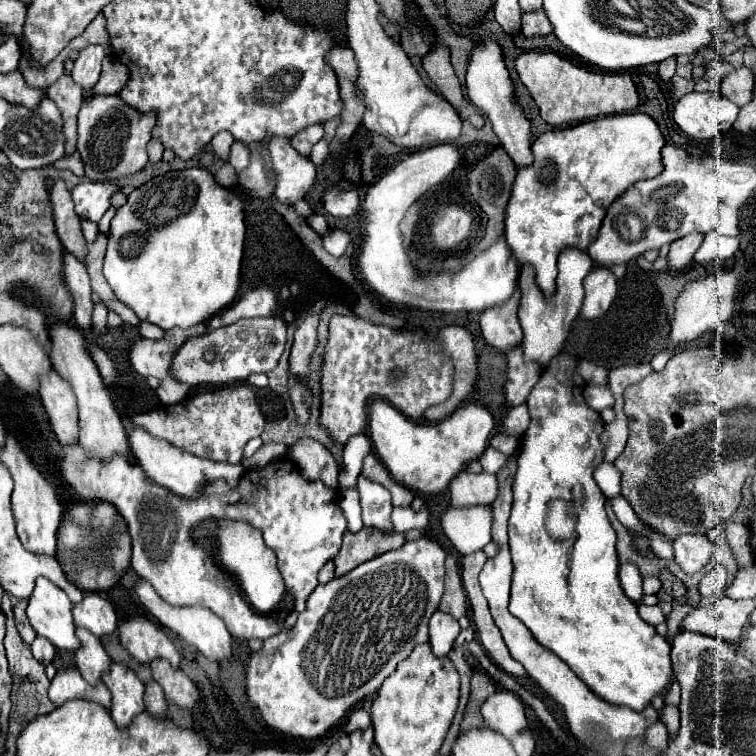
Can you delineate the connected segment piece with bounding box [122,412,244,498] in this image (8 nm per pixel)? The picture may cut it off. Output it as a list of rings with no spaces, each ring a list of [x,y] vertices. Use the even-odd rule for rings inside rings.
[[[122,412],[122,422],[126,428],[126,436],[128,436],[128,444],[130,444],[130,452],[136,458],[136,464],[144,468],[144,472],[158,484],[170,488],[172,492],[192,498],[192,496],[200,496],[200,486],[204,486],[206,482],[224,478],[228,480],[230,486],[236,486],[238,478],[242,476],[244,468],[240,464],[228,464],[228,462],[212,462],[212,460],[204,460],[198,456],[192,456],[188,452],[182,452],[180,448],[176,448],[174,444],[170,444],[168,440],[156,438],[152,434],[148,434],[144,428],[140,426],[132,426],[128,414]]]

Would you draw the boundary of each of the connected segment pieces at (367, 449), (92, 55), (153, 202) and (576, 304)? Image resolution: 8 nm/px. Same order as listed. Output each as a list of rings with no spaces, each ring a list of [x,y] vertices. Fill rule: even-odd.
[[[366,434],[350,438],[350,442],[344,448],[344,464],[338,476],[340,488],[356,488],[356,478],[360,476],[364,456],[368,456],[370,452],[372,452],[372,444]]]
[[[88,46],[80,52],[78,60],[74,62],[72,78],[82,86],[82,88],[94,88],[102,70],[102,60],[104,60],[104,48],[102,46]]]
[[[190,168],[168,172],[136,188],[128,196],[128,202],[116,210],[110,226],[104,276],[118,300],[134,310],[140,320],[152,322],[164,330],[170,330],[174,326],[190,328],[228,308],[236,298],[236,292],[240,288],[244,236],[244,206],[240,198],[228,188],[216,184],[208,170]]]
[[[564,248],[558,258],[558,278],[556,278],[556,292],[554,296],[544,296],[544,292],[538,288],[534,280],[534,268],[522,266],[518,284],[522,288],[522,298],[518,306],[518,318],[524,330],[524,356],[526,360],[534,360],[540,366],[546,366],[556,354],[562,352],[564,340],[570,332],[572,320],[578,316],[584,300],[584,286],[582,280],[588,276],[588,272],[594,268],[594,262],[590,256],[578,248]]]

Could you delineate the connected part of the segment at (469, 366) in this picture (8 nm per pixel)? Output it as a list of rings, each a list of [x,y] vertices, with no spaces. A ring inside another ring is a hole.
[[[448,326],[438,334],[438,340],[442,340],[444,350],[452,356],[454,362],[454,392],[450,400],[428,408],[426,418],[432,422],[444,420],[450,416],[472,392],[476,378],[478,378],[478,364],[476,364],[476,348],[472,342],[472,336],[462,326]]]

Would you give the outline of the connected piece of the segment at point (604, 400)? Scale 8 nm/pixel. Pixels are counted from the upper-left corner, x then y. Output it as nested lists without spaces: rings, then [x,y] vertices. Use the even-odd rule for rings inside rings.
[[[586,386],[584,388],[584,400],[586,400],[586,404],[590,408],[594,408],[598,412],[614,404],[612,392],[608,388],[604,388],[604,386]]]

